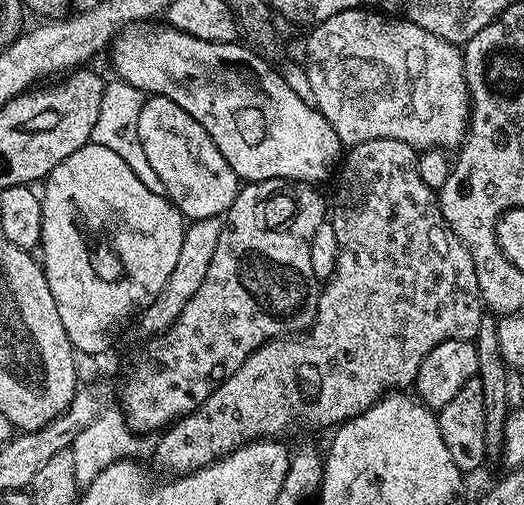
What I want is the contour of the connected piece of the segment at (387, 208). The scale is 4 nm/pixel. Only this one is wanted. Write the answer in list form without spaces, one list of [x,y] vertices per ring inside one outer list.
[[[373,139],[356,143],[345,152],[340,163],[342,176],[338,179],[338,196],[332,199],[332,222],[336,231],[336,240],[340,245],[338,263],[335,265],[333,278],[321,288],[314,323],[308,328],[308,333],[299,334],[297,337],[274,339],[260,349],[256,349],[250,354],[248,361],[244,361],[244,365],[240,365],[240,369],[236,369],[236,373],[232,373],[232,377],[228,377],[223,383],[220,383],[218,388],[195,411],[189,411],[182,418],[175,419],[161,432],[162,440],[156,443],[156,451],[158,447],[158,459],[170,470],[170,473],[179,476],[191,471],[199,471],[209,463],[216,463],[225,455],[231,455],[243,443],[277,440],[294,422],[307,423],[310,427],[337,428],[346,420],[355,419],[360,413],[364,413],[383,395],[413,388],[414,378],[420,373],[420,365],[424,365],[424,357],[428,357],[428,353],[432,353],[432,349],[436,345],[449,339],[472,341],[476,338],[484,314],[482,294],[476,277],[476,265],[472,263],[470,250],[443,217],[442,204],[435,188],[430,187],[424,181],[424,177],[420,177],[418,157],[419,152],[415,147],[404,141],[392,141],[391,139]]]

